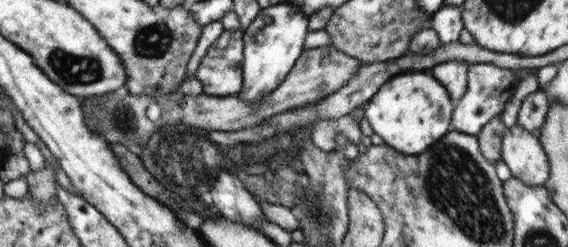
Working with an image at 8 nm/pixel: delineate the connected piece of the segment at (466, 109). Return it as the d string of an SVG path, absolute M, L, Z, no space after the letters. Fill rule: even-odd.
M469 63L467 89L457 100L451 124L457 131L477 135L485 124L492 119L501 117L506 104L514 96L514 79L516 75L510 69L500 68L488 63Z

